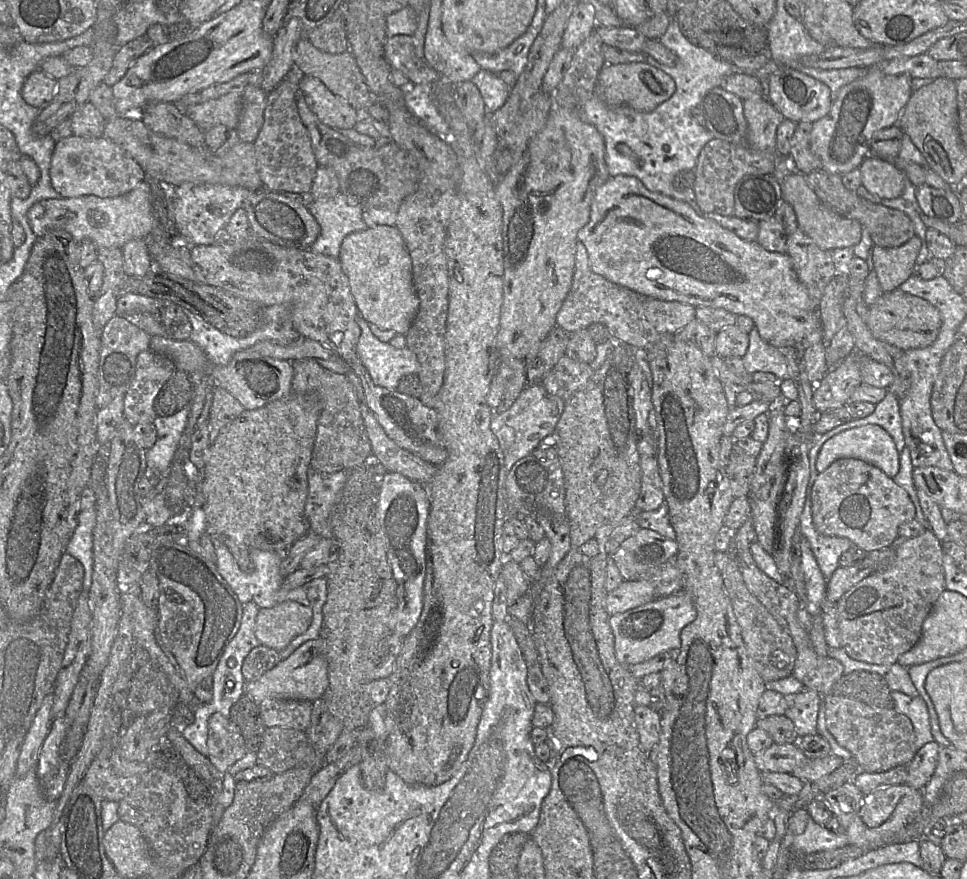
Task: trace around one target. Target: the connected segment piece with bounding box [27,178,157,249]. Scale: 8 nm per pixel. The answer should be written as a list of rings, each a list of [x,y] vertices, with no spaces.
[[[146,178],[133,190],[117,197],[84,195],[41,200],[29,209],[27,215],[37,237],[51,230],[64,230],[71,234],[76,242],[90,240],[97,248],[122,249],[130,240],[146,240],[152,236],[157,222],[151,202],[151,188]]]

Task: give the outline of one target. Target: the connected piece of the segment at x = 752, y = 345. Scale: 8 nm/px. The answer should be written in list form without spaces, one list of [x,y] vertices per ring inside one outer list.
[[[754,326],[748,333],[749,346],[742,361],[746,372],[770,372],[778,381],[790,380],[787,360],[784,351],[764,341]]]

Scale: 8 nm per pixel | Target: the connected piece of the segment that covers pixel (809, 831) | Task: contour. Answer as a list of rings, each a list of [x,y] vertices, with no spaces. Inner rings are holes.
[[[811,816],[804,832],[800,835],[795,835],[793,839],[794,851],[803,853],[834,850],[848,844],[848,837],[843,830],[832,832],[826,829],[825,826],[816,823]]]

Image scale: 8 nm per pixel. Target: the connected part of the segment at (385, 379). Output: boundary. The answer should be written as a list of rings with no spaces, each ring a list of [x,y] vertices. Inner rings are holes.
[[[359,313],[357,324],[361,331],[357,354],[376,385],[395,390],[402,377],[419,374],[420,363],[408,347],[397,349],[389,342],[380,341]]]

